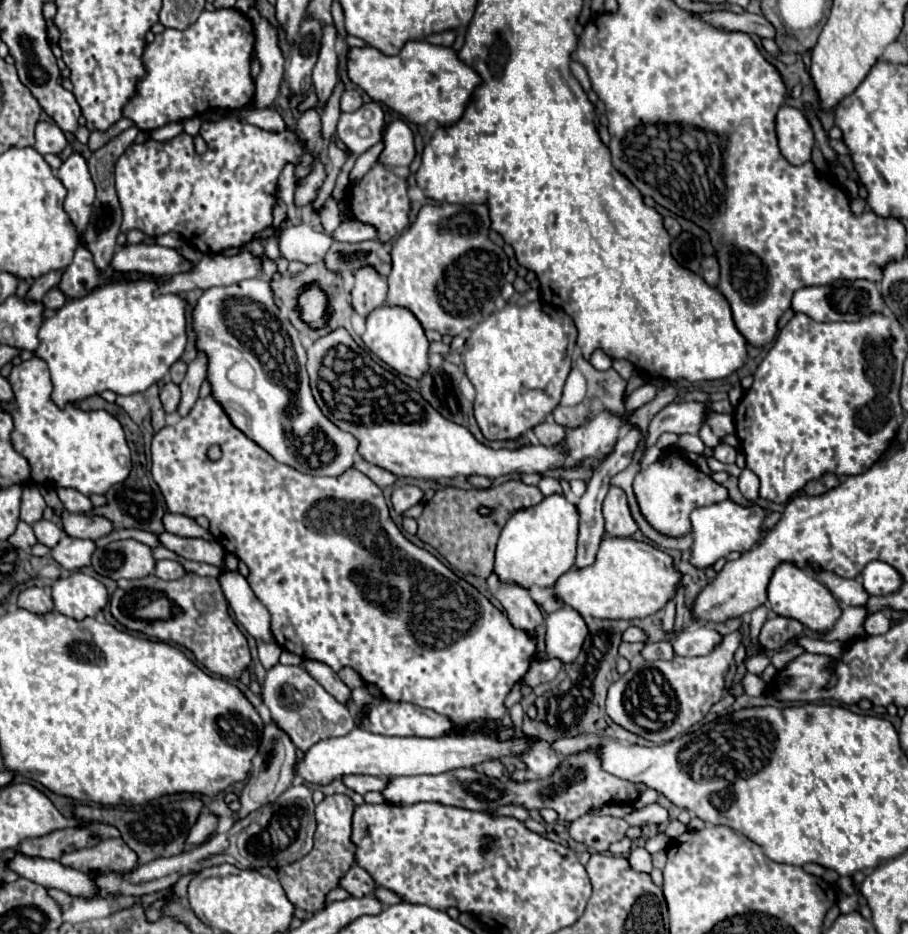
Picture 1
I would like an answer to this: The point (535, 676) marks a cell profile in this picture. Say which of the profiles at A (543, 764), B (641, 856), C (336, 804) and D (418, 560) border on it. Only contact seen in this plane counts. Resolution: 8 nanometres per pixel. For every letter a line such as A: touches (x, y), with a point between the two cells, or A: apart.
A: apart
B: apart
C: apart
D: touches (528, 670)

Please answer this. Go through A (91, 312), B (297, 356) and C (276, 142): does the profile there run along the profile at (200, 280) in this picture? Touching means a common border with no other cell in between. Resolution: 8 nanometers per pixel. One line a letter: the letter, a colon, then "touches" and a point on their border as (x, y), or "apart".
A: touches (164, 292)
B: touches (231, 283)
C: touches (212, 253)

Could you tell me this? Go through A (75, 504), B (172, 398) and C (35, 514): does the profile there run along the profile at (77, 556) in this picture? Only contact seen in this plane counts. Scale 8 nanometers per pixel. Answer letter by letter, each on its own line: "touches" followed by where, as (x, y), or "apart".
A: apart
B: apart
C: apart

